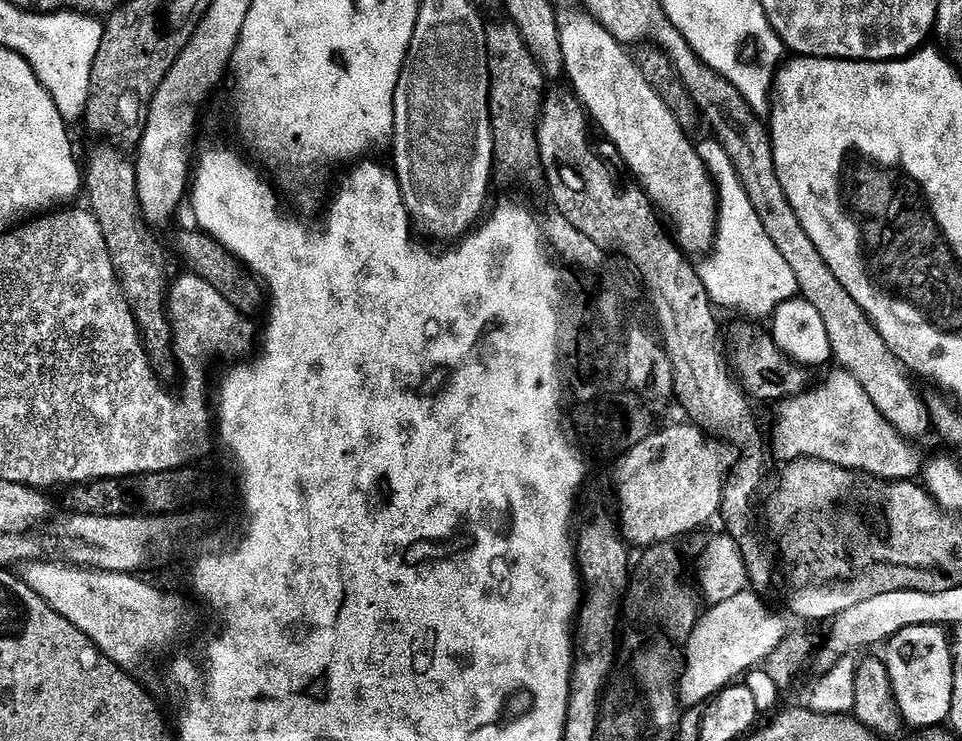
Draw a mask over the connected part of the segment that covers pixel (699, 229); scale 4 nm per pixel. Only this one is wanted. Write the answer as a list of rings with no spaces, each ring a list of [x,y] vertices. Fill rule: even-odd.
[[[588,40],[584,48],[588,52],[576,52],[576,56],[588,60],[588,68],[576,68],[576,72],[592,72],[592,84],[588,88],[596,92],[592,96],[592,108],[600,116],[595,127],[604,124],[602,128],[608,128],[616,136],[615,147],[620,150],[625,166],[636,175],[635,183],[648,193],[681,251],[692,258],[711,253],[716,242],[718,189],[710,168],[708,172],[703,158],[688,141],[685,125],[674,118],[666,102],[646,82],[627,47],[622,52],[616,52],[616,48],[596,48],[592,52],[592,40]],[[596,100],[604,100],[604,108]],[[662,182],[672,186],[660,186]]]

